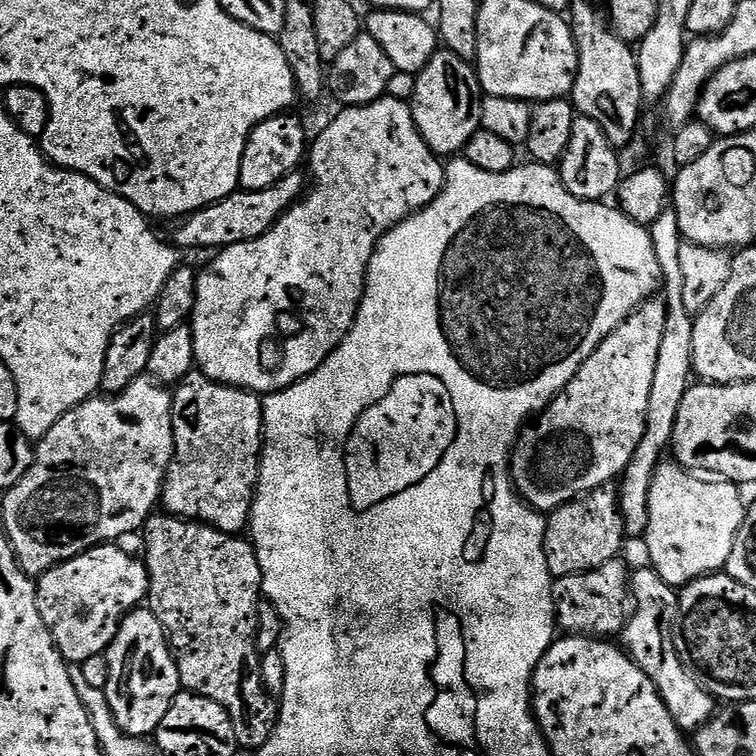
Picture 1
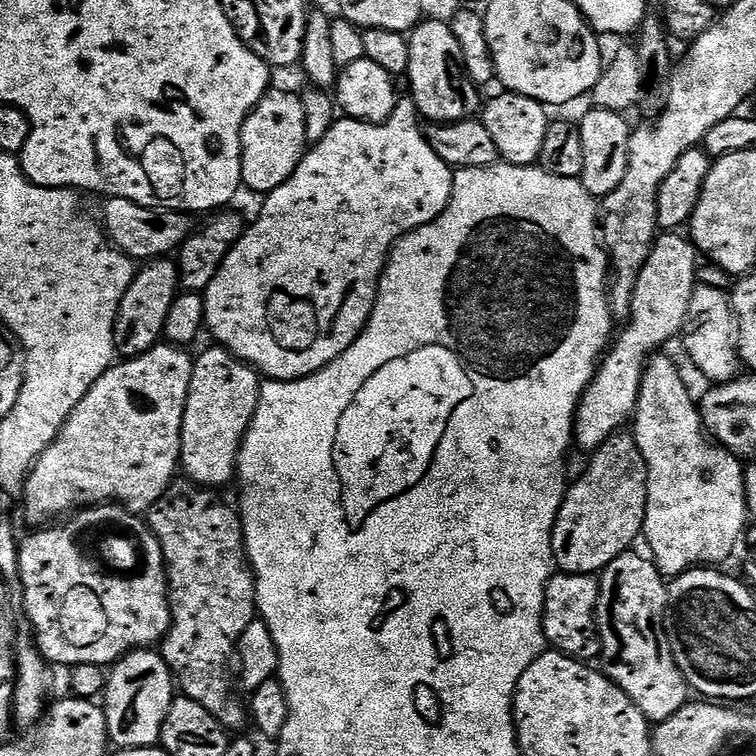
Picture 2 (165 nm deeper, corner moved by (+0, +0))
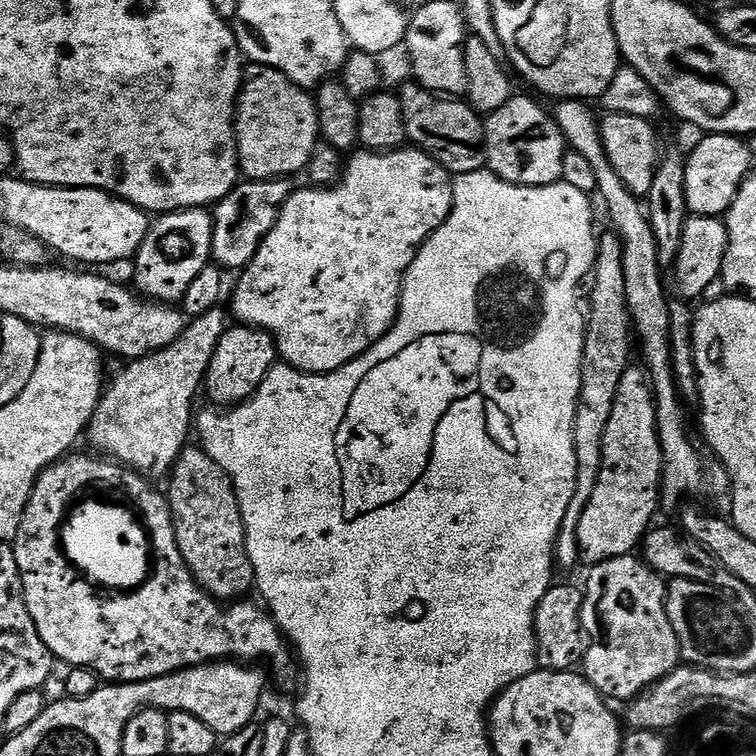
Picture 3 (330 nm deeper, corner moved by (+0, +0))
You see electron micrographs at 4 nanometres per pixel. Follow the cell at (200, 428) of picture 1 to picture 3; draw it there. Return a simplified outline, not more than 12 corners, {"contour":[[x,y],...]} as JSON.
{"contour":[[229,327],[203,387],[216,406],[252,399],[277,363],[269,332]]}

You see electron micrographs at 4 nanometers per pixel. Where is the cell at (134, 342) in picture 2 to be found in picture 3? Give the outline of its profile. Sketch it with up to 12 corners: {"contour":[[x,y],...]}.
{"contour":[[207,207],[157,215],[136,251],[143,299],[176,306],[212,258]]}

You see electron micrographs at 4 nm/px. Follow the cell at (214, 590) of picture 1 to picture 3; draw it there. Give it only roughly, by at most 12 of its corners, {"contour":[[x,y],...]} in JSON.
{"contour":[[186,446],[166,507],[208,595],[236,602],[256,575],[230,478]]}

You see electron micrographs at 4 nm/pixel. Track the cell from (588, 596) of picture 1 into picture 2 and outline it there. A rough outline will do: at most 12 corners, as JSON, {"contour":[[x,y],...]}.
{"contour":[[560,572],[544,595],[545,641],[563,656],[600,655],[595,575]]}

